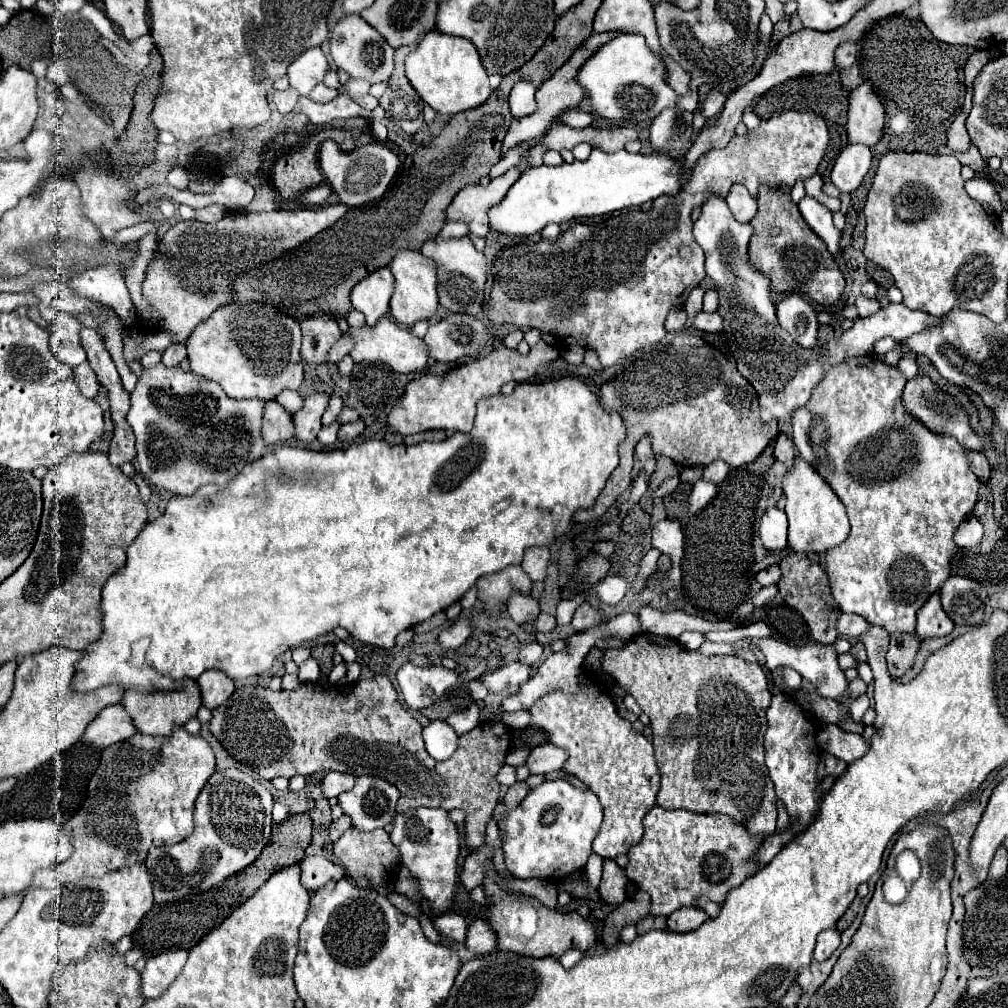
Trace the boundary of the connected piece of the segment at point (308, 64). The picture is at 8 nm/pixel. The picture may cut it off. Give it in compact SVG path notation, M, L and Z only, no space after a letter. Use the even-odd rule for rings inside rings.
M309 48L299 54L287 68L289 86L297 90L299 96L309 96L309 92L323 80L327 70L329 64L321 48Z

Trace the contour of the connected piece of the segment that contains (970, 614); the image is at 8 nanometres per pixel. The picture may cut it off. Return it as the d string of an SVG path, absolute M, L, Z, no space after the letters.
M949 576L941 586L941 606L957 626L977 626L983 620L983 600L987 592L983 584L963 578Z

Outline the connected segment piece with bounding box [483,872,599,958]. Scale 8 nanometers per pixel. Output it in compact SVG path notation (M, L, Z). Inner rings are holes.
M489 872L489 878L485 880L483 886L491 898L487 918L489 922L493 922L493 928L497 928L501 950L509 950L509 952L517 952L521 956L533 956L533 958L547 958L547 956L559 958L563 952L571 948L581 950L585 954L589 948L597 946L597 940L599 940L597 928L593 926L593 922L585 920L577 912L563 914L563 912L545 908L533 898L529 900L523 896L515 896L503 890L495 882L495 872Z

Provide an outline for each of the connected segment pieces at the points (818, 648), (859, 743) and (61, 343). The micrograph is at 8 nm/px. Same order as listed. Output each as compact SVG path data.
M747 638L743 640L739 640L735 642L735 644L715 644L715 642L703 642L701 646L699 646L699 654L703 654L703 656L715 656L715 654L733 654L737 648L741 648L743 644L752 644L757 645L761 652L765 654L765 658L767 658L767 668L773 672L775 668L779 668L779 666L791 666L793 670L797 670L803 678L807 678L811 684L815 684L817 686L817 690L819 690L819 696L823 696L823 698L831 698L831 700L839 700L839 698L843 698L843 694L845 694L845 688L847 688L847 680L845 680L845 676L843 676L843 672L839 670L839 666L837 666L837 650L835 650L835 646L833 644L819 644L819 642L809 642L809 644L805 644L805 646L801 646L801 648L797 648L797 646L787 646L787 644L783 644L783 642L779 642L779 640L771 639L771 638Z
M833 724L823 726L823 730L817 734L817 742L825 752L837 756L839 760L845 760L847 764L863 758L869 752L867 738L861 734L849 734Z
M59 314L55 318L55 322L51 324L53 352L57 354L57 358L61 362L65 362L71 368L75 368L87 360L85 350L79 342L79 328L81 328L79 320L73 316L65 316L65 314Z

